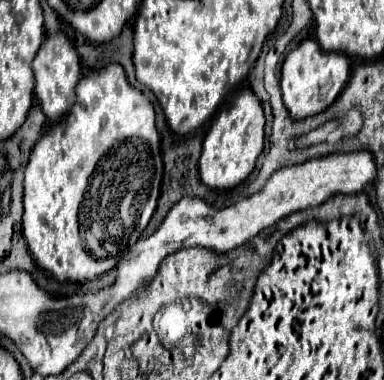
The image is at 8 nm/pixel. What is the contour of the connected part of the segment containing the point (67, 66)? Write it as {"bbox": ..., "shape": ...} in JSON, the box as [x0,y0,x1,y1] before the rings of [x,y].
{"bbox":[32,32,80,122],"shape":[[[64,32],[46,36],[42,48],[38,50],[38,54],[32,62],[32,70],[34,70],[34,78],[36,78],[34,92],[36,92],[36,98],[40,100],[40,106],[46,114],[48,122],[60,120],[68,112],[68,108],[72,108],[72,104],[76,102],[74,88],[80,80],[80,58]]]}

